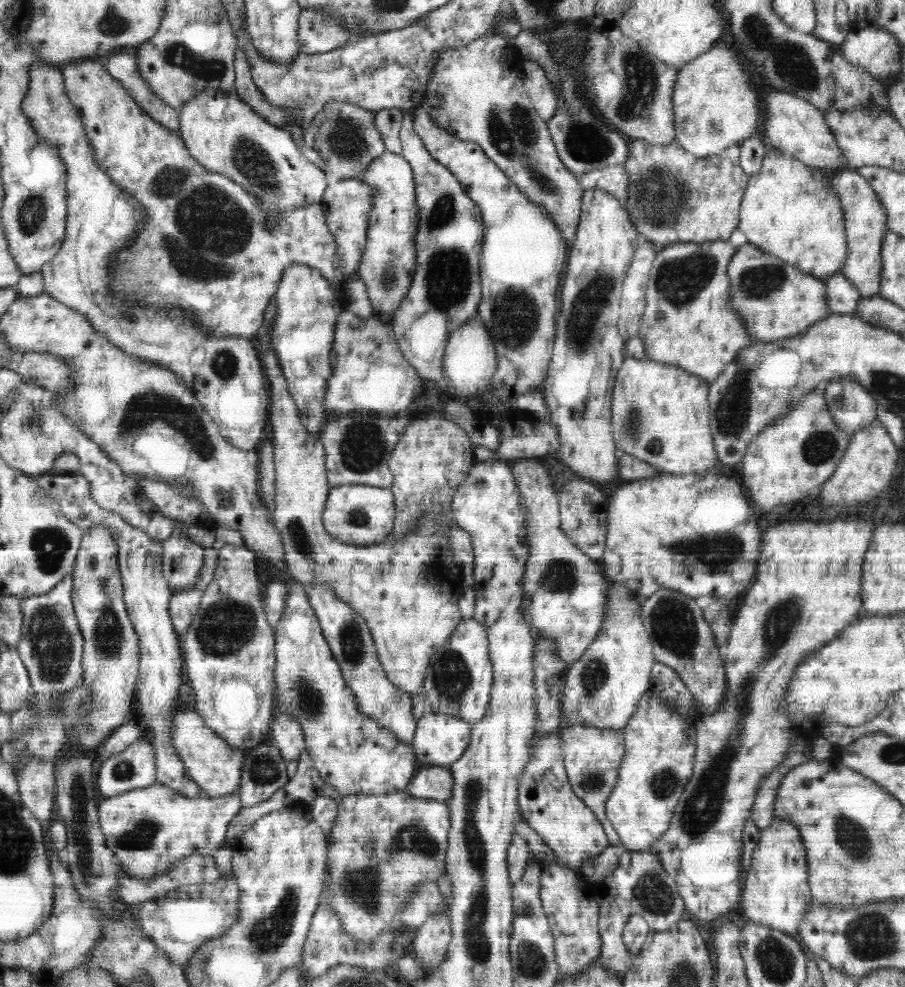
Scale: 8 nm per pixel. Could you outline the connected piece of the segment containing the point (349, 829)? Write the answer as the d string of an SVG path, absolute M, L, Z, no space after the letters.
M405 791L394 792L392 794L346 794L342 795L342 800L338 802L338 818L332 826L332 844L328 844L327 853L327 878L322 888L321 897L325 898L325 902L340 917L340 925L342 931L348 935L352 935L356 941L360 943L371 943L377 936L389 931L390 929L406 928L400 923L400 914L406 908L408 900L413 895L415 888L424 882L438 882L445 873L445 862L448 849L448 830L450 830L450 809L446 801L438 801L436 799L422 799L408 795Z

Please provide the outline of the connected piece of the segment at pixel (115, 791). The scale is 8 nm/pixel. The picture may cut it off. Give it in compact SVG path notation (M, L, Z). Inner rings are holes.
M147 735L106 758L95 774L96 790L106 798L146 788L156 782L155 750Z

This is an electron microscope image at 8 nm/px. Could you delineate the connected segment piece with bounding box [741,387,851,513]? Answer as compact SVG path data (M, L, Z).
M823 387L802 396L791 411L779 419L752 439L741 461L742 486L752 506L760 508L761 513L800 502L810 490L826 482L840 464L851 440L851 436L832 419Z

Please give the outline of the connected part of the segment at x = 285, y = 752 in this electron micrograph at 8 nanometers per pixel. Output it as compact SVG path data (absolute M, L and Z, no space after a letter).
M280 713L271 723L272 736L274 736L274 746L278 746L280 754L284 760L299 760L300 754L305 750L304 731L294 717Z

